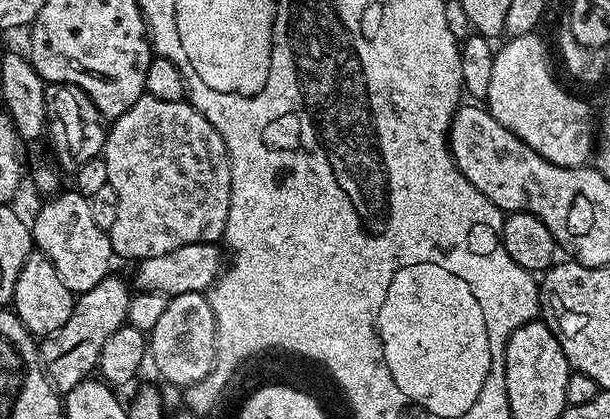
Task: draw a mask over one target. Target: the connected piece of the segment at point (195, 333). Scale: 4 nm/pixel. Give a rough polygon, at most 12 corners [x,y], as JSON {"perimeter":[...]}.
{"perimeter":[[204,294],[167,299],[150,362],[179,388],[216,365]]}

